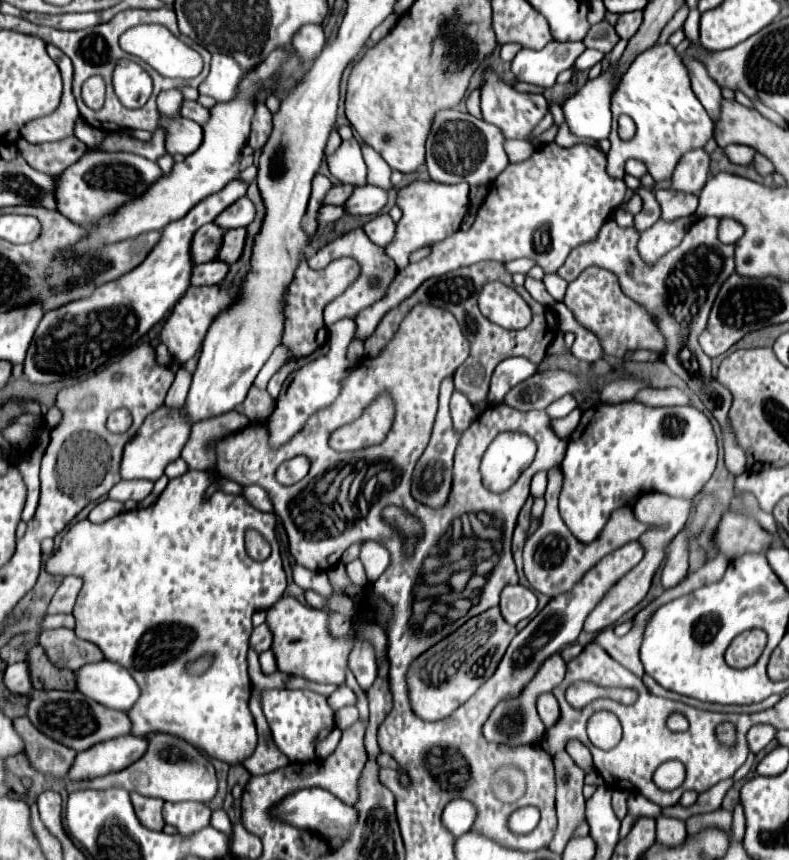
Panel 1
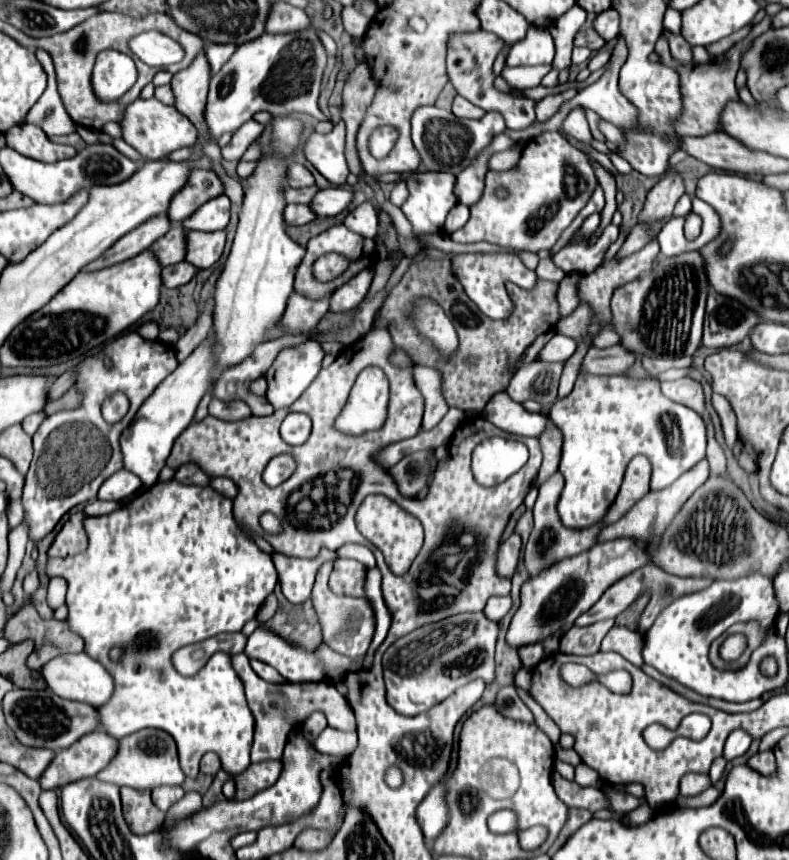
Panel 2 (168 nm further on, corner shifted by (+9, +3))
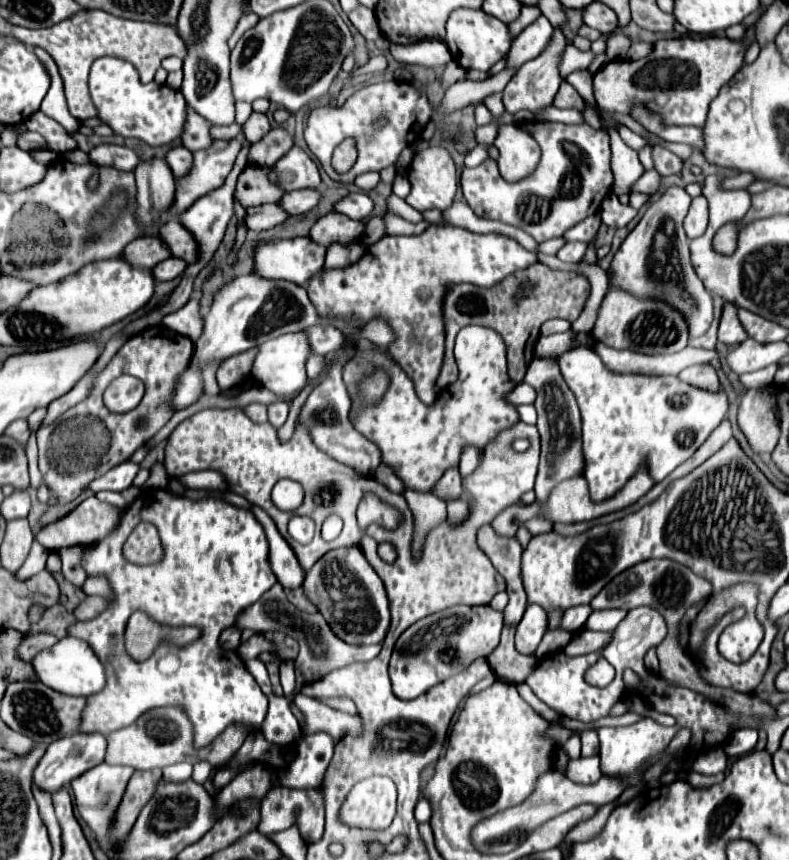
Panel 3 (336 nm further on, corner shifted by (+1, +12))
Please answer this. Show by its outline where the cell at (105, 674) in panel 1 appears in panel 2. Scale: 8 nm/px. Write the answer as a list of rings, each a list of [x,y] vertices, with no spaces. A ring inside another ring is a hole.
[[[66,653],[62,657],[54,657],[50,663],[46,663],[42,669],[40,669],[48,689],[60,697],[66,697],[66,699],[74,699],[74,701],[86,701],[88,705],[94,705],[94,707],[100,707],[104,705],[112,691],[114,691],[114,683],[112,683],[112,677],[110,673],[98,663],[94,661],[92,657],[88,657],[86,653]]]

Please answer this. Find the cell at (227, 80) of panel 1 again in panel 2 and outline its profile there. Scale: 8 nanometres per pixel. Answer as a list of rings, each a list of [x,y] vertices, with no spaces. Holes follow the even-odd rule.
[[[206,45],[206,55],[212,67],[212,73],[218,73],[220,67],[230,59],[230,55],[234,53],[234,45]]]

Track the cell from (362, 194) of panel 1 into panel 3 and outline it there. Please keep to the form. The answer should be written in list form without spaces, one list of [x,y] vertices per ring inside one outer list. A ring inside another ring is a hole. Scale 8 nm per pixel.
[[[304,188],[304,190],[288,192],[288,194],[280,200],[280,204],[290,212],[290,216],[296,216],[296,214],[306,214],[306,212],[310,212],[312,208],[316,208],[320,200],[322,200],[322,190]]]

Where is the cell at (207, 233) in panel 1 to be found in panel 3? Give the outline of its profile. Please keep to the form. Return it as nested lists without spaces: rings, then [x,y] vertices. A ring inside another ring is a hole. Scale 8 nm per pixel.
[[[150,234],[130,242],[124,250],[124,256],[126,260],[130,260],[130,264],[142,264],[144,268],[154,268],[162,260],[170,258],[170,248],[160,236]]]

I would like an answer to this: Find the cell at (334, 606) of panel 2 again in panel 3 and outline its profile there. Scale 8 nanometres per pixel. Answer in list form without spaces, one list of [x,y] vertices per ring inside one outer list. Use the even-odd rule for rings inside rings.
[[[358,546],[330,550],[322,556],[306,572],[304,592],[318,606],[332,632],[346,644],[380,644],[384,640],[390,626],[386,588]]]

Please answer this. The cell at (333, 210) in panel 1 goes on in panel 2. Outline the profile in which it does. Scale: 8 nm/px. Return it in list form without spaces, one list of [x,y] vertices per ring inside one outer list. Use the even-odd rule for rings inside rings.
[[[286,205],[282,217],[284,217],[284,223],[286,225],[306,225],[316,215],[310,211],[308,205]]]

